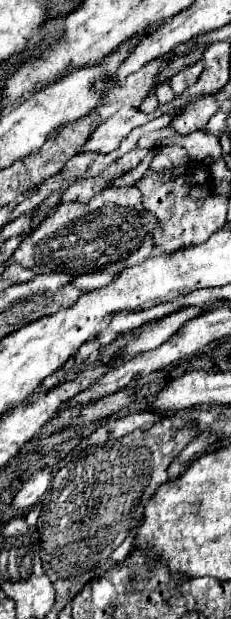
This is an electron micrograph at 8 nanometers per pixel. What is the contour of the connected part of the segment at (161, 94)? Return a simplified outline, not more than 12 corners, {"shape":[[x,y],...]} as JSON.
{"shape":[[159,84],[155,96],[161,106],[173,102],[169,84]]}

